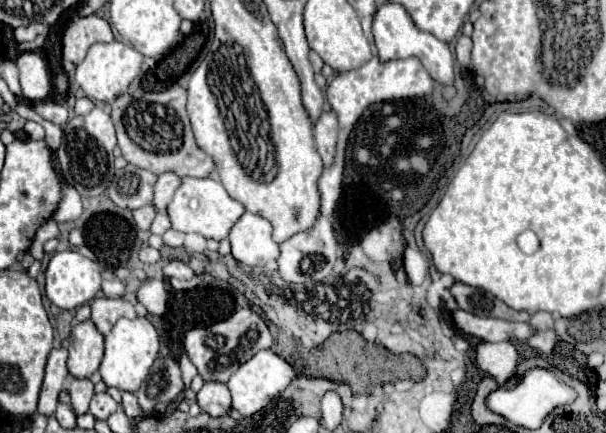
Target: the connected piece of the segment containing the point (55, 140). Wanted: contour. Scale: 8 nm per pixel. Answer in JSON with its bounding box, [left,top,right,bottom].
[41,120,63,151]

